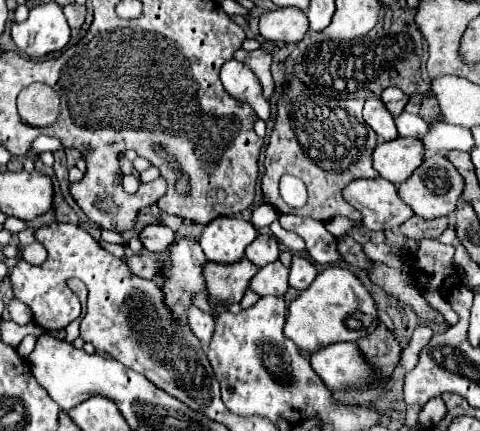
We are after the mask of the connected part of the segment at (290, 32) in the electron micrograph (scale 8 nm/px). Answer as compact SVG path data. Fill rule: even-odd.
M295 7L275 9L261 15L259 33L269 41L285 41L299 43L309 29L309 21L303 11Z

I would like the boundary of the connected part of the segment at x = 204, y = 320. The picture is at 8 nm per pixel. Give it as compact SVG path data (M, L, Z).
M189 307L187 309L187 319L189 319L189 327L191 331L201 339L201 343L209 345L211 341L211 335L213 335L213 325L215 325L215 319L213 315L197 309L197 307Z

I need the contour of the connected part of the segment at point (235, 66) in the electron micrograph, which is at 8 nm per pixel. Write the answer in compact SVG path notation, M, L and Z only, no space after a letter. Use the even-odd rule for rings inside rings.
M235 59L227 61L221 67L221 83L233 99L251 105L259 119L263 119L263 121L269 119L269 115L271 115L269 103L267 103L267 99L263 99L259 79L255 79L255 75L251 73L251 69L247 65L243 65Z

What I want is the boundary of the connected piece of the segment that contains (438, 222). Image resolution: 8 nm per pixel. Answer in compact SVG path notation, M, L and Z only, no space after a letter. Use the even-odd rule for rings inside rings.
M413 215L411 219L407 219L407 221L399 227L399 231L401 231L405 237L417 239L417 241L419 241L419 239L425 239L425 237L437 239L437 237L447 229L447 225L449 225L447 217L439 217L439 219L433 219L433 221L427 221L427 219L423 219L423 217Z

